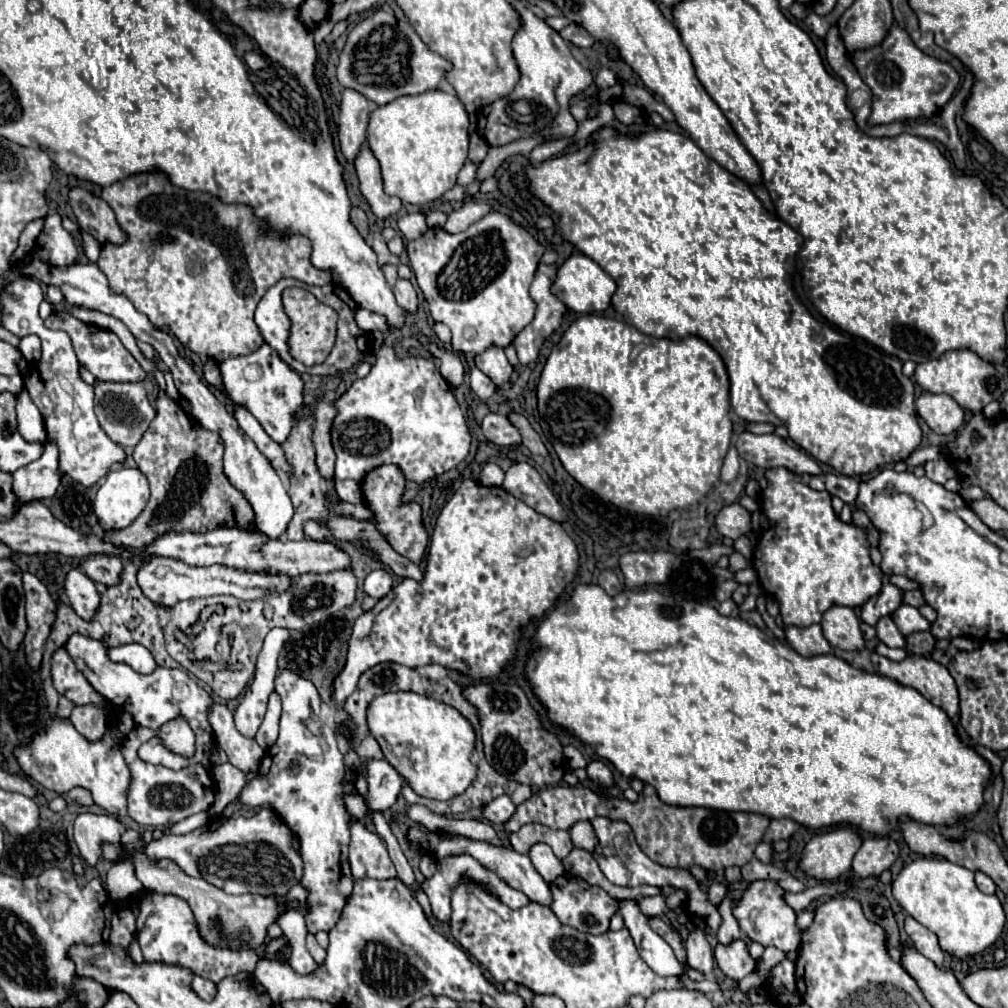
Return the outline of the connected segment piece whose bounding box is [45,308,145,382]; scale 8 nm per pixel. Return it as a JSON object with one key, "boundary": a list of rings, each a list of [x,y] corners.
{"boundary":[[[55,308],[55,312],[51,314],[51,318],[47,318],[47,326],[49,328],[55,328],[51,324],[51,320],[55,316],[65,316],[65,332],[71,336],[71,342],[73,342],[73,348],[75,348],[75,354],[79,358],[79,364],[85,366],[97,380],[121,380],[121,382],[137,382],[139,378],[145,376],[145,370],[139,366],[139,362],[125,350],[125,346],[121,344],[121,340],[111,332],[111,330],[103,330],[103,328],[97,328],[97,326],[91,326],[91,324],[85,324],[69,314],[65,314],[63,310]]]}

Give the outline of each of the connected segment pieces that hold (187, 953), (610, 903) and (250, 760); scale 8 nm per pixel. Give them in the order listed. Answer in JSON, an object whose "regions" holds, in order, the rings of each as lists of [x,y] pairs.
{"regions":[[[[149,894],[147,900],[139,904],[137,918],[137,942],[147,962],[163,962],[181,968],[189,968],[195,976],[207,978],[211,982],[221,982],[227,976],[235,976],[239,972],[253,972],[259,960],[255,950],[231,950],[231,948],[215,948],[207,944],[197,930],[195,916],[189,904],[173,894]]],[[[569,874],[559,876],[551,884],[551,892],[553,892],[551,910],[557,914],[557,918],[563,924],[573,926],[585,934],[605,934],[609,930],[609,922],[611,922],[613,914],[617,914],[617,910],[619,910],[619,902],[615,898],[611,898],[605,890],[591,886],[591,884],[583,882],[583,878],[575,878]]],[[[215,704],[211,708],[211,728],[215,730],[217,744],[229,756],[229,762],[233,766],[239,766],[241,770],[247,770],[249,780],[255,778],[255,774],[259,770],[259,762],[265,752],[255,740],[239,734],[239,730],[235,728],[235,722],[233,722],[233,714],[231,714],[231,710],[227,710],[227,706]]]]}

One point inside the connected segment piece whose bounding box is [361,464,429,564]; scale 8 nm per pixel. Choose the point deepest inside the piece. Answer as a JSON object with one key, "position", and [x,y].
{"position":[383,487]}

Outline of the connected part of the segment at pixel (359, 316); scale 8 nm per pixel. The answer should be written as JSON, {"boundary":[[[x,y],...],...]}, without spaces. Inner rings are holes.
{"boundary":[[[359,308],[359,310],[357,310],[355,320],[359,322],[359,328],[361,328],[361,330],[367,330],[367,332],[375,332],[375,330],[387,332],[387,330],[389,330],[389,322],[387,322],[385,316],[375,314],[375,312],[369,312],[369,310],[365,310],[365,308]]]}

